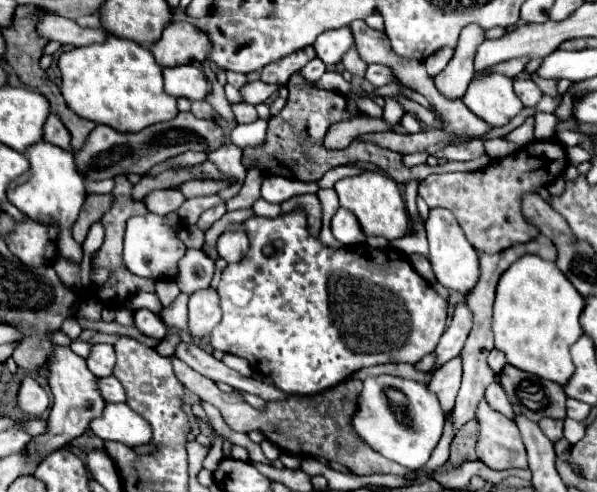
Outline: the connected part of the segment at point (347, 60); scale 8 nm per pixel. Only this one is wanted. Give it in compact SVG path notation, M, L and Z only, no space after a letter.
M352 46L352 50L348 50L348 54L344 54L344 60L342 60L344 68L350 70L354 74L354 80L352 80L352 86L354 90L360 94L360 80L364 78L364 72L366 72L366 62L360 58L360 54L356 52L356 46Z

